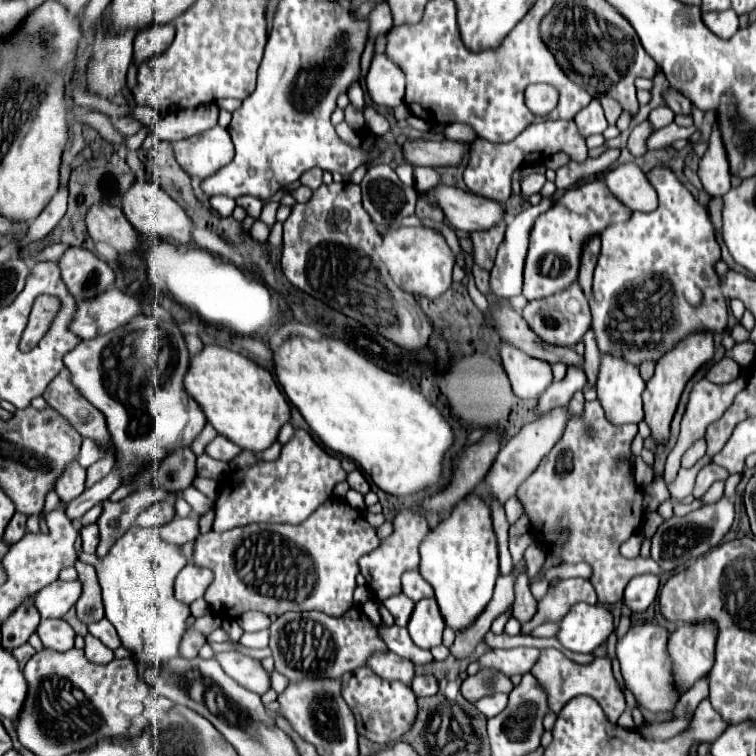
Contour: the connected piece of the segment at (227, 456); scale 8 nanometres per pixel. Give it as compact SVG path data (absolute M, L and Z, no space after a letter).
M217 436L213 442L207 444L205 452L211 456L211 458L217 458L217 460L223 460L223 462L229 462L231 458L235 458L241 448L237 444L233 444L231 440L223 438L223 436Z

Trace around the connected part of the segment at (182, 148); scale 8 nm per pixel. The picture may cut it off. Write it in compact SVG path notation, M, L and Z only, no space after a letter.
M215 126L203 134L173 144L179 166L197 178L207 178L233 158L233 142L225 128Z

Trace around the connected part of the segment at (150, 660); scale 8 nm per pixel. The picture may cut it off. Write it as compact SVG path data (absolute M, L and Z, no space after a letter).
M131 526L109 550L105 558L81 552L78 557L95 566L99 586L103 590L105 616L115 626L121 646L131 652L131 658L153 670L179 656L179 644L187 628L191 610L173 596L173 580L187 560L181 556L179 546L157 540L157 530Z

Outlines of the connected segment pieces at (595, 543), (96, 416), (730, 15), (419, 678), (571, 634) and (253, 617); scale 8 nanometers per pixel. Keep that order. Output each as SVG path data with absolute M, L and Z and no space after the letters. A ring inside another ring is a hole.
M599 400L585 402L583 418L569 418L559 442L553 446L553 450L541 460L537 470L517 490L521 492L521 496L525 496L525 514L531 520L533 534L541 530L543 538L553 544L559 538L561 530L569 528L569 540L563 546L559 558L561 562L571 562L571 564L577 564L577 562L591 564L593 568L591 584L595 586L595 592L601 604L619 602L627 582L637 574L645 574L645 572L661 574L659 564L651 558L627 560L619 554L619 546L623 544L623 540L627 540L633 532L637 532L637 528L643 522L643 504L641 504L643 494L629 474L629 456L631 456L629 446L635 434L637 434L637 424L615 426L605 418L605 412ZM587 428L591 428L593 434L587 434ZM621 454L625 456L625 460L619 464L617 456Z
M63 370L55 376L43 398L51 408L65 416L81 436L95 438L99 444L111 442L103 412L81 396L69 378L69 370Z
M733 10L723 12L705 12L703 22L709 30L713 30L721 38L729 38L739 30L739 18Z
M417 674L411 682L411 688L417 696L433 696L439 690L439 682L433 674Z
M579 602L559 622L557 640L565 650L587 654L601 646L613 628L613 616L605 606Z
M249 610L249 612L241 614L241 616L237 618L237 622L239 622L239 626L241 626L245 632L259 632L259 630L269 628L269 624L271 624L269 616L263 614L263 612L259 612L259 610Z

